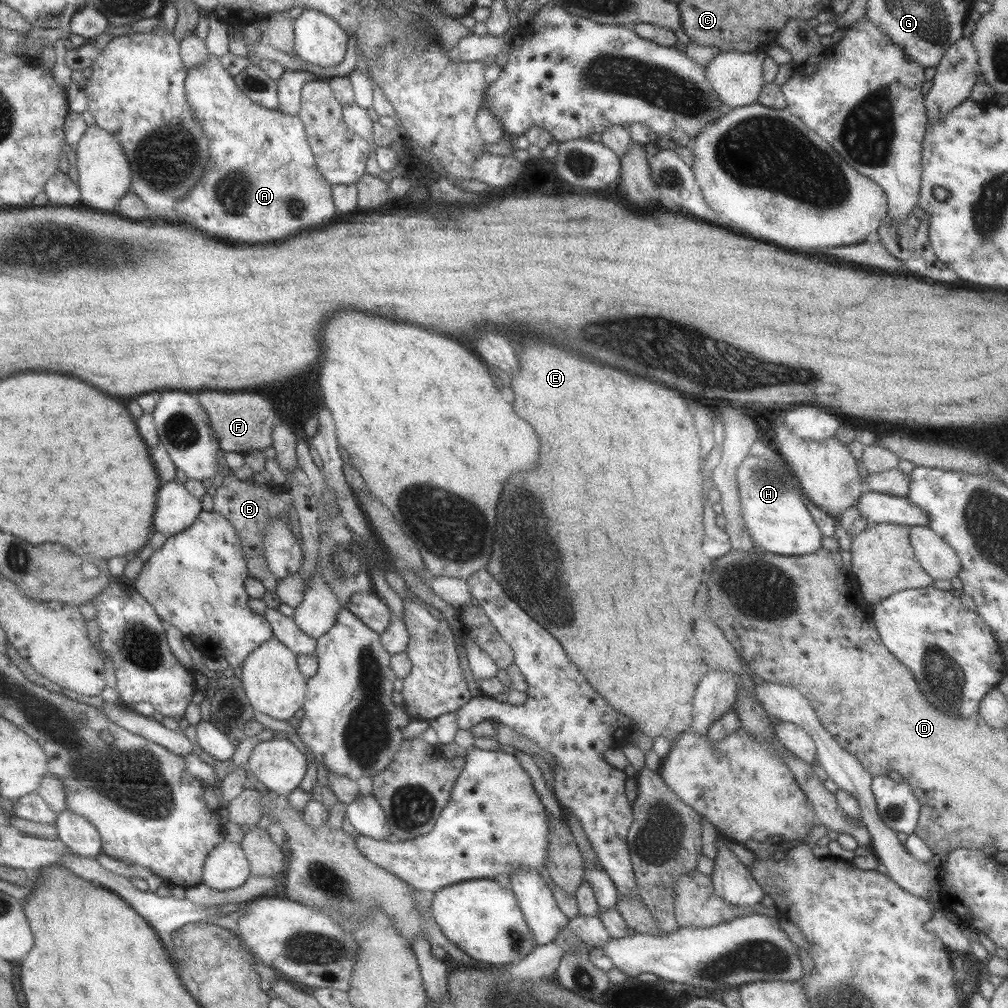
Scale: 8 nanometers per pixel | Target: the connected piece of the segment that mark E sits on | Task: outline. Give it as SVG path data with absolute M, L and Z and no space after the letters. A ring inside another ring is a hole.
M521 334L521 336L523 336L523 340L527 340L527 342L523 342L523 348L521 348L521 350L519 350L519 352L515 352L515 355L517 355L517 361L519 361L519 370L517 370L517 374L511 374L511 375L510 375L510 376L511 376L511 390L513 390L513 394L515 394L515 402L513 402L513 410L515 410L515 412L517 412L517 416L521 416L521 418L523 418L523 420L525 420L525 422L529 422L529 424L531 424L531 426L533 426L533 430L535 430L535 434L537 434L537 438L539 438L539 442L541 442L541 452L539 452L539 466L537 466L537 468L535 468L535 472L529 472L529 476L523 476L523 474L519 474L519 476L513 476L513 478L509 478L509 480L507 480L507 482L505 482L505 488L503 488L503 492L501 492L501 500L499 500L499 504L497 504L497 510L495 510L495 520L497 520L497 524L495 524L495 540L494 540L494 542L493 542L493 550L491 550L491 552L493 552L493 554L491 554L491 556L489 556L489 560L488 560L488 561L487 561L487 564L485 564L485 566L484 566L484 568L485 568L485 570L487 570L487 571L489 571L489 574L491 574L491 576L493 576L493 578L495 578L495 580L497 580L497 582L498 582L498 583L499 583L499 585L501 585L501 587L503 587L503 591L505 591L505 593L507 593L507 596L509 596L509 598L511 598L511 599L513 599L513 601L515 601L515 603L517 603L517 605L519 605L519 607L521 607L521 609L523 609L523 611L525 611L525 613L527 613L527 615L529 615L529 616L530 616L530 617L531 617L531 618L532 618L532 619L533 619L533 620L535 620L535 621L537 621L537 622L538 622L538 623L539 623L539 625L541 625L541 626L542 626L542 627L543 627L543 628L545 628L545 630L547 630L547 632L549 632L549 633L551 633L551 635L553 635L553 636L554 636L554 637L555 637L555 638L556 638L556 639L557 639L557 640L558 640L558 641L559 641L559 642L560 642L560 644L561 644L561 646L562 646L562 647L563 647L563 648L564 648L564 650L565 650L565 652L567 652L567 654L569 654L569 656L573 656L573 658L570 658L570 661L571 661L571 662L573 662L573 664L574 664L574 666L577 666L577 668L579 668L579 672L581 672L581 674L583 674L583 676L585 676L585 680L587 680L587 682L589 682L589 684L591 684L591 686L593 686L593 690L595 690L595 692L597 692L597 694L599 694L599 696L601 696L601 698L603 698L603 700L605 700L605 702L607 702L607 704L609 704L609 706L611 706L611 708L613 708L613 710L615 710L615 712L619 712L619 714L623 714L623 716L627 716L627 718L629 718L629 720L631 720L631 725L632 725L632 727L633 727L633 728L635 728L635 727L636 727L636 728L638 728L638 729L639 729L639 730L641 730L641 732L643 732L643 734L645 734L645 736L647 736L647 738L648 738L648 739L650 739L650 740L651 740L651 741L653 741L653 740L654 740L654 739L655 739L655 738L657 738L657 736L663 736L663 738L666 738L666 739L667 739L667 740L668 740L668 741L669 741L669 745L670 745L670 746L671 746L671 747L673 747L673 746L674 746L674 745L675 745L675 744L676 744L676 741L677 741L677 740L678 740L678 736L679 736L679 735L680 735L680 734L681 734L681 733L682 733L682 732L683 732L683 731L685 731L685 730L687 730L687 729L688 729L688 727L689 727L689 724L691 724L691 698L693 698L693 695L694 695L694 692L695 692L695 688L696 688L696 686L697 686L697 683L698 683L698 682L699 682L699 679L700 679L700 678L701 678L701 677L702 677L702 676L703 676L703 675L704 675L704 674L705 674L705 673L707 673L707 672L709 672L709 670L707 670L707 665L705 665L705 661L703 661L703 657L701 657L701 654L703 654L703 651L701 651L701 648L699 648L699 646L697 646L697 643L695 643L695 641L689 641L689 640L691 640L691 638L692 638L692 637L693 637L693 629L691 629L691 626L693 626L693 618L694 618L694 617L695 617L695 613L696 613L696 612L697 612L697 610L696 610L696 608L693 608L693 598L695 598L695 592L697 592L697 586L699 586L699 584L701 584L701 580L671 580L671 578L699 578L699 576L701 576L701 574L703 574L703 568L705 568L705 566L707 566L707 564L709 564L709 558L707 558L707 556L705 556L705 554L703 554L703 550L701 550L701 546L699 546L699 544L701 544L701 536L703 536L703 523L701 523L701 516L702 516L702 514L703 514L703 510L702 510L702 503L703 503L703 499L702 499L702 498L701 498L701 496L699 496L699 490L701 490L701 486L702 486L702 484L701 484L701 480L703 480L703 478L701 478L701 464L699 464L699 458L701 458L701 456L699 456L699 437L697 437L697 432L695 432L695 426L693 426L693 416L691 416L691 414L689 414L689 410L687 410L687 404L685 404L685 400L683 400L683 398L681 398L681 396L679 396L679 392L677 392L677 390L671 390L671 388L665 388L665 386L661 386L661 384L657 384L657 382L651 382L651 380L645 380L645 378L639 378L639 376L629 376L629 374L625 374L625 372L619 372L619 370L615 370L615 368L605 368L605 364L599 364L599 362L595 362L595 360L589 360L589 358L585 358L585 356L577 356L577 354L575 354L575 352L569 352L569 350L563 350L563 348L557 348L557 346L555 346L555 344L551 344L551 342L543 342L543 340L535 340L535 338L533 338L533 336L529 336L529 334ZM607 448L609 448L609 450L611 450L611 452L617 452L617 454L615 454L615 460L617 460L617 464L597 464L597 462L599 462L599 460L601 460L601 458L603 458L603 456L605 456L605 454L607 454L607 452L609 452L609 450L607 450Z

